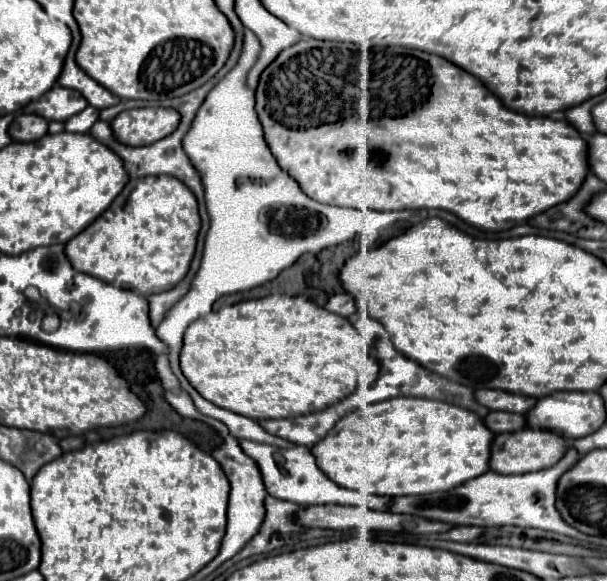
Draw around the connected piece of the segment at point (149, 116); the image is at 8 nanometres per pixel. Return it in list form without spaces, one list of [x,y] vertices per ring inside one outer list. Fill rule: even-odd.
[[[134,108],[120,112],[110,128],[122,144],[152,144],[178,126],[180,114],[172,108]]]

